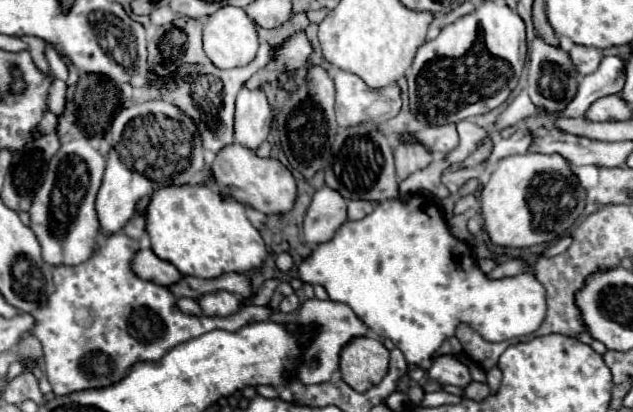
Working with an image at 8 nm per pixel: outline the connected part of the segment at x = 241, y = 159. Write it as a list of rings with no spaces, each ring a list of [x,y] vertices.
[[[229,144],[225,146],[213,166],[211,172],[217,180],[217,184],[223,188],[225,196],[231,196],[247,206],[253,206],[255,210],[263,214],[285,214],[293,208],[297,198],[297,182],[293,174],[275,158],[259,158],[253,150],[241,146],[241,144]]]

